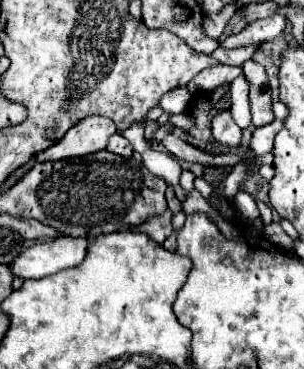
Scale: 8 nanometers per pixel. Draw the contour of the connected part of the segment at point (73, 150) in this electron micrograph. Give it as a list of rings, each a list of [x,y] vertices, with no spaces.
[[[87,116],[79,120],[69,132],[51,148],[37,154],[37,162],[43,160],[59,160],[59,158],[75,158],[99,152],[107,146],[111,134],[117,132],[115,122],[103,116]]]

